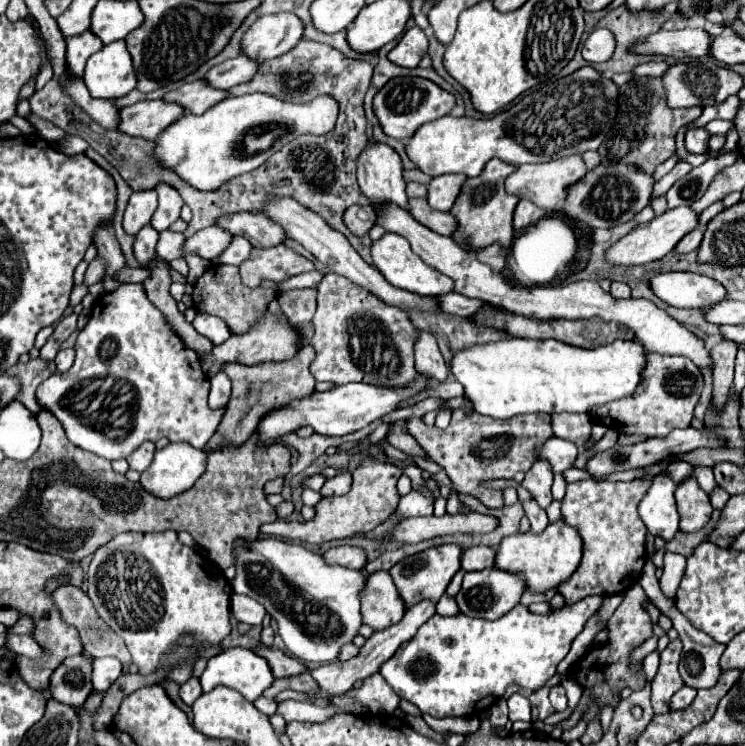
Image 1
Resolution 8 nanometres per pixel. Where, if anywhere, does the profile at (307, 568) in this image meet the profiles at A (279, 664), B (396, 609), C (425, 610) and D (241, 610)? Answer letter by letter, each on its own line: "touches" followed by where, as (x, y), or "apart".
A: touches (295, 657)
B: touches (360, 602)
C: touches (325, 663)
D: touches (255, 600)

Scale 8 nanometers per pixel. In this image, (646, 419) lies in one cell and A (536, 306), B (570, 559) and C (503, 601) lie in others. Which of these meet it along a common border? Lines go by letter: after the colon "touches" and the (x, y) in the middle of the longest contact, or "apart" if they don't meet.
A: touches (676, 355)
B: apart
C: apart

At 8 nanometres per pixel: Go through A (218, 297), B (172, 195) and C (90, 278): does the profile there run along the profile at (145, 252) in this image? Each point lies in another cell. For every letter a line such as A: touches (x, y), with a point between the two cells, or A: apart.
A: apart
B: touches (153, 227)
C: apart

